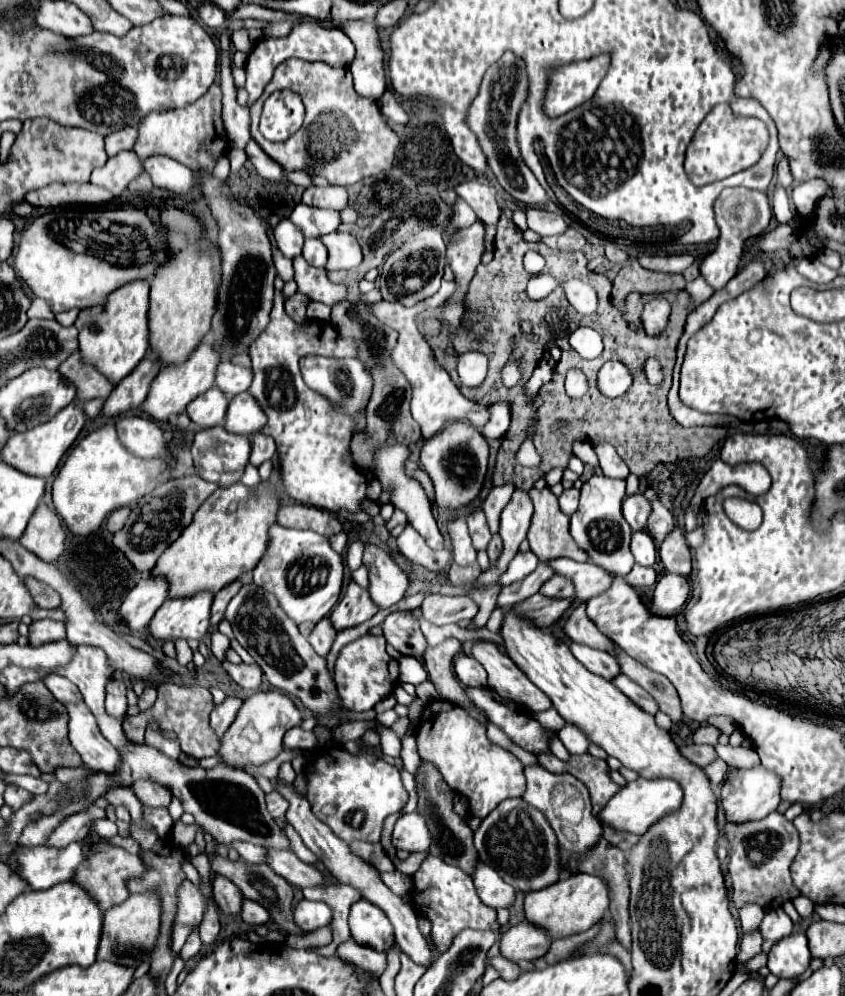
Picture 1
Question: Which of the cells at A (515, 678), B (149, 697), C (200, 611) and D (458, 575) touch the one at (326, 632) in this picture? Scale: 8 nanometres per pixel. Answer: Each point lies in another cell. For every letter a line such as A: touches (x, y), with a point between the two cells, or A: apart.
A: apart
B: apart
C: apart
D: apart

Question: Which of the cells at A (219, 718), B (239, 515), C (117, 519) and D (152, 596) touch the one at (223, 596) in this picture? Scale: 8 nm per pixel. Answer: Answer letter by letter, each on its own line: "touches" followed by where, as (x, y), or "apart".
A: apart
B: touches (226, 585)
C: apart
D: apart

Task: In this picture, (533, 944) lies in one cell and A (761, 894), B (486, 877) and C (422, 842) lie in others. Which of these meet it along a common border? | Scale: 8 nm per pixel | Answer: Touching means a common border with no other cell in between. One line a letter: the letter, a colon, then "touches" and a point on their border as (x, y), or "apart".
A: apart
B: apart
C: apart

